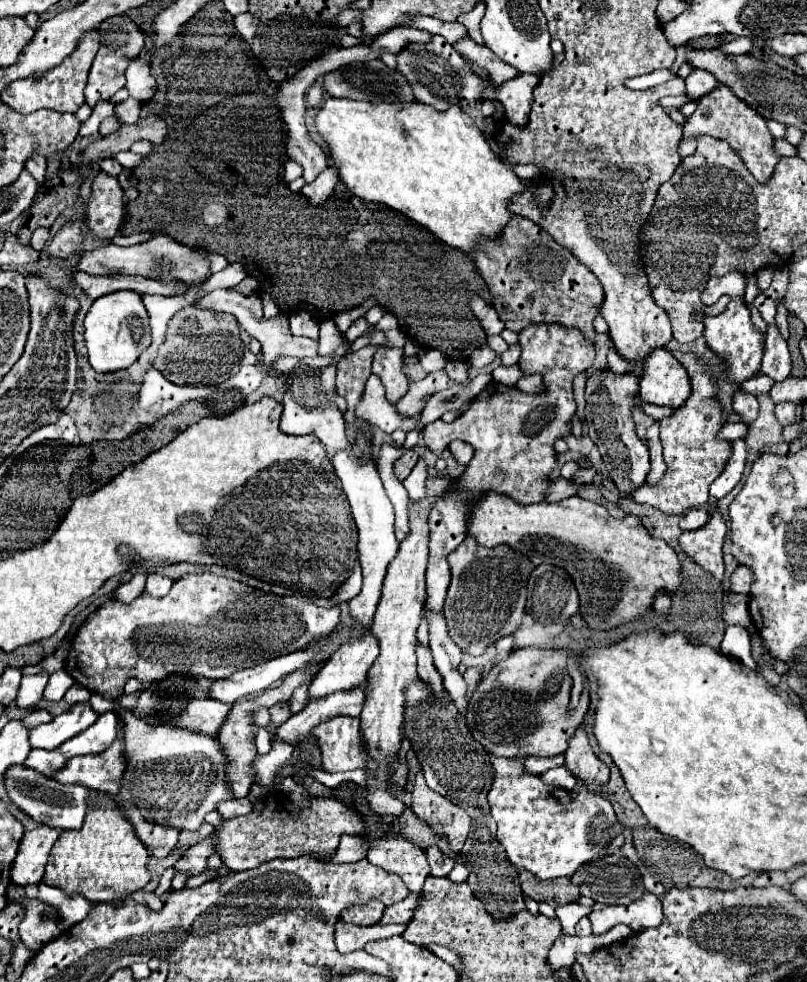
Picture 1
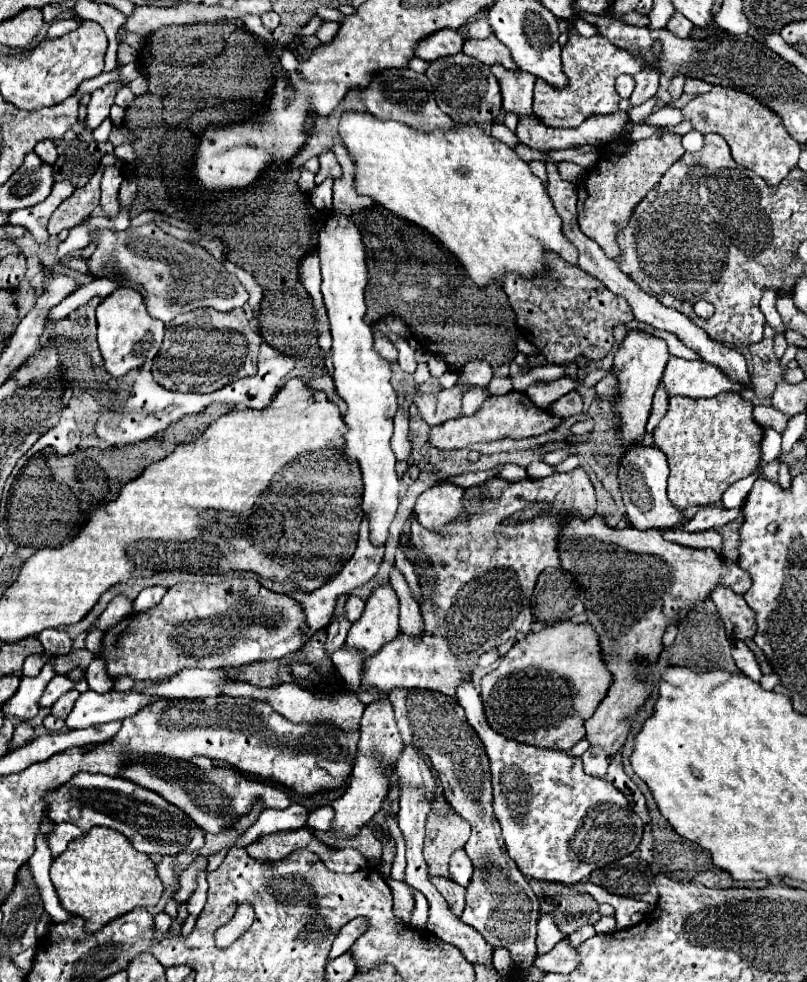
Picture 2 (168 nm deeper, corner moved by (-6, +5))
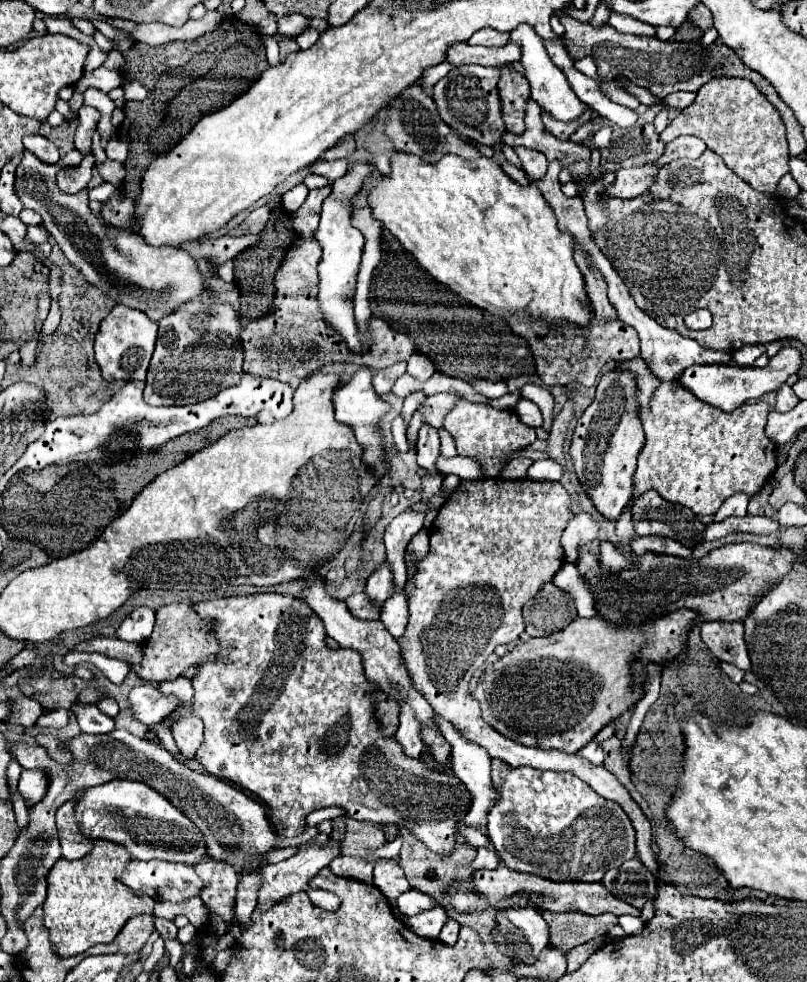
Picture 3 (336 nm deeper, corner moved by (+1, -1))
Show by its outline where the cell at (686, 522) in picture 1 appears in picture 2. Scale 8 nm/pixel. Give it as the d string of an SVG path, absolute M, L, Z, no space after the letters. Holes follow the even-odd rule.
M704 506L696 512L694 518L690 518L686 524L684 524L684 530L688 532L704 532L704 530L714 530L714 528L720 528L728 522L734 522L736 518L742 516L742 510L740 508L720 508L720 506Z

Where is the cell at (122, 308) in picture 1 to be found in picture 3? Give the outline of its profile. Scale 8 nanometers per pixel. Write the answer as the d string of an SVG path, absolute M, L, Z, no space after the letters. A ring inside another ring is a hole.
M117 304L109 316L101 320L101 326L95 334L95 360L101 368L101 374L107 382L115 380L145 380L147 366L157 340L157 324L149 320L141 310L127 308Z

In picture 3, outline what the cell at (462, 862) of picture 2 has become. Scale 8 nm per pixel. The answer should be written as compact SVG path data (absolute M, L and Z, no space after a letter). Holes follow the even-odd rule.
M479 848L479 854L477 854L475 860L469 864L469 866L471 866L471 874L477 872L477 870L481 870L481 868L493 870L493 868L499 866L499 862L501 862L501 860L499 860L499 856L497 856L495 850L491 850L491 848Z

